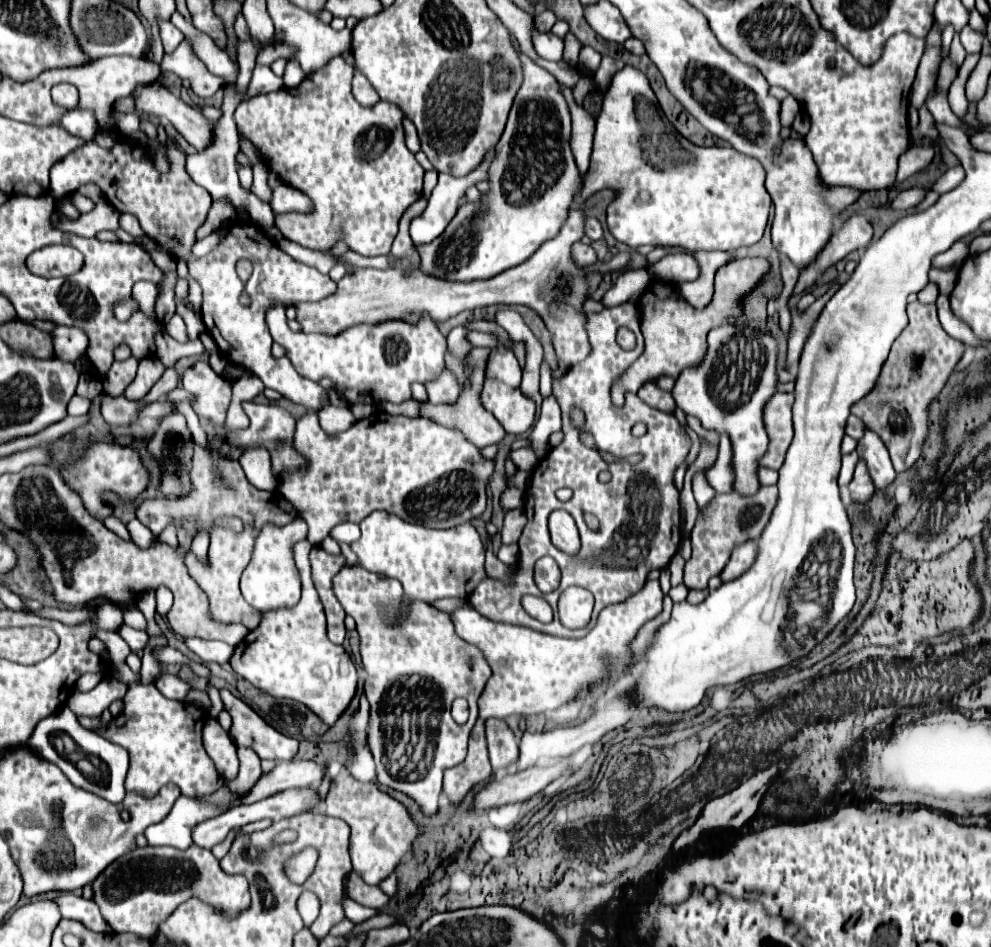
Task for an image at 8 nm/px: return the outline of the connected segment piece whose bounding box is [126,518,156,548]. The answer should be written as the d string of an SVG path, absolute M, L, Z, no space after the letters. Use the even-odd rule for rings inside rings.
M134 518L126 527L132 540L138 544L138 548L150 548L154 544L156 536L144 524L140 524L138 518Z

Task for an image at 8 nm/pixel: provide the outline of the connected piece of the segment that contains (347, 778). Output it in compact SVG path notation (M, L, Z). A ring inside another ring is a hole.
M346 770L332 780L332 788L326 796L326 814L344 820L352 828L352 868L370 886L380 886L380 882L398 868L402 856L410 850L412 840L418 836L416 824L408 818L408 812L400 802L380 792L376 784L356 782Z

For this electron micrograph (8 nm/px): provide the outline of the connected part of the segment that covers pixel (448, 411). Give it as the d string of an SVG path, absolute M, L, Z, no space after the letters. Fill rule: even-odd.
M474 348L472 350L470 364L474 366L474 374L472 374L470 384L464 384L466 388L460 394L460 400L458 400L456 406L446 406L446 404L424 404L422 406L422 416L424 418L434 418L438 424L444 424L444 426L456 426L478 448L484 448L484 446L490 446L490 444L498 444L506 436L502 424L488 410L484 410L480 406L480 400L478 400L478 392L480 392L480 386L482 386L482 380L484 380L484 368L486 368L488 354L490 354L490 348Z

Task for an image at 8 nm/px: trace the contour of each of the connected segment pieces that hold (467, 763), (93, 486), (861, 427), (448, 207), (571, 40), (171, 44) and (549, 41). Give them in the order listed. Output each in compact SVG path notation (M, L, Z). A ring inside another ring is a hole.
M478 720L472 728L468 742L468 756L462 764L446 770L444 774L444 794L454 804L460 806L466 794L492 778L492 766L488 760L488 750L484 744L484 720Z
M92 444L86 450L86 458L82 458L78 464L62 470L64 480L72 486L72 490L84 500L88 512L96 518L106 518L112 514L112 506L104 502L104 494L112 492L120 498L136 498L148 482L148 474L144 472L138 452L128 446L116 446L116 444Z
M850 416L848 424L846 424L846 434L858 440L864 436L864 432L866 432L866 424L858 416Z
M490 150L482 164L476 170L468 172L466 176L452 176L452 174L438 174L438 184L428 198L426 210L412 220L412 240L414 244L426 244L438 238L446 226L450 224L452 216L456 214L456 204L466 196L470 186L478 182L488 182L488 168L494 160L494 150Z
M568 32L566 38L564 38L564 60L566 60L568 64L572 64L572 66L578 64L578 52L580 52L580 46L582 46L582 44Z
M158 18L158 30L160 30L160 38L162 38L162 44L164 44L166 52L176 50L178 44L184 40L184 34L170 20Z
M534 24L530 34L532 34L532 46L540 58L550 62L562 60L562 38L554 36L552 32L538 32Z

